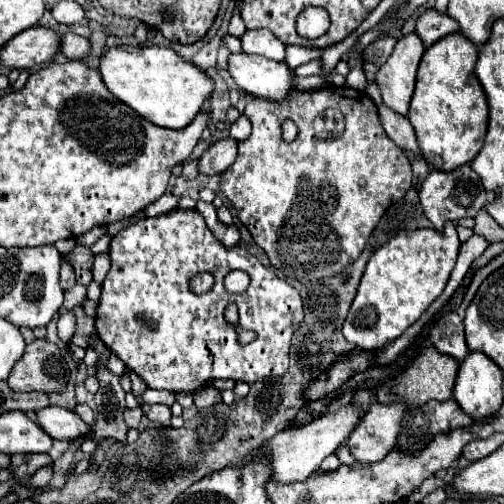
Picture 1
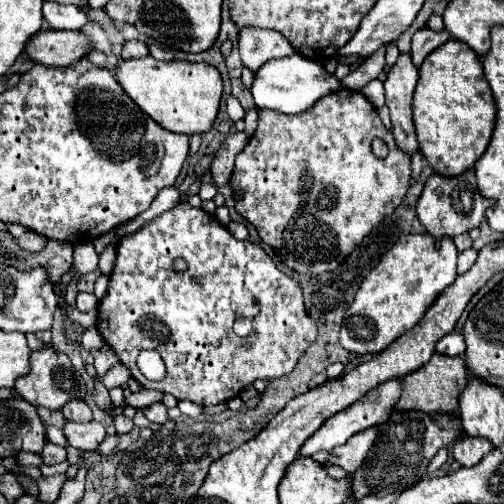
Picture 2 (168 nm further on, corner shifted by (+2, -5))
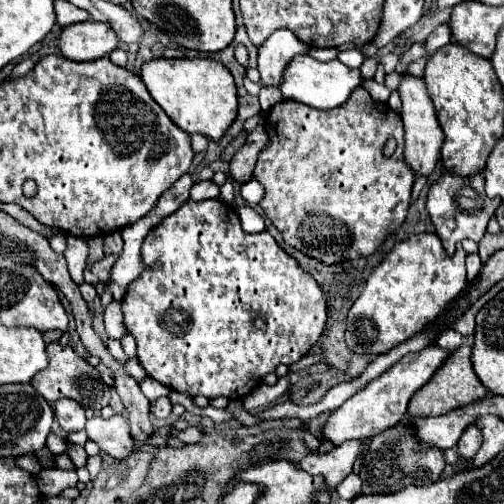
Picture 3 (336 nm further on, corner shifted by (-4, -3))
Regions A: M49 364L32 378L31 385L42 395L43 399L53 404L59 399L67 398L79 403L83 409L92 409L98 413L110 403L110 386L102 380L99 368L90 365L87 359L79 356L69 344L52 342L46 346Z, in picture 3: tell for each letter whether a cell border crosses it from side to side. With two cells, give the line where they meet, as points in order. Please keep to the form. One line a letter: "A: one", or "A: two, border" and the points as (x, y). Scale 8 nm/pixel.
A: one

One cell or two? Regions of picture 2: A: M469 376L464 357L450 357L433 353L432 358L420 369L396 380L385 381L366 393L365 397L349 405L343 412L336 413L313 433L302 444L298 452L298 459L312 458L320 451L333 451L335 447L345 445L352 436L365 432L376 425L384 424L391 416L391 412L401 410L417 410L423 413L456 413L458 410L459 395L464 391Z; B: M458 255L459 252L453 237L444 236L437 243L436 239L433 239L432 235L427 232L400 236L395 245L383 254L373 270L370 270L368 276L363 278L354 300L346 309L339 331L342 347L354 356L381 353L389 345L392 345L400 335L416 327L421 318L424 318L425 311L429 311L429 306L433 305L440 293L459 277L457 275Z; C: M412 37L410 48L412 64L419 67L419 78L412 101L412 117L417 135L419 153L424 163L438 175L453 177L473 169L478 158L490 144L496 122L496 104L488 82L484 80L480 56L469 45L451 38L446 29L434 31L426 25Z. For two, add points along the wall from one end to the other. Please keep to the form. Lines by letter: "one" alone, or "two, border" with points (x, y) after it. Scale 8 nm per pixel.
A: two, border (401, 378), (400, 393), (393, 409)
B: one
C: two, border (450, 38), (440, 44), (419, 67)

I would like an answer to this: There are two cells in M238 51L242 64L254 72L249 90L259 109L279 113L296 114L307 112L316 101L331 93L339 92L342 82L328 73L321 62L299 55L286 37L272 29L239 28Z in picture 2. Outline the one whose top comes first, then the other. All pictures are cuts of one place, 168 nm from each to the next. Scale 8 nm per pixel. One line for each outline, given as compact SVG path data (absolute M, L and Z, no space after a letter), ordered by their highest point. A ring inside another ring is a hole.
M239 28L238 51L242 64L252 72L271 59L297 52L280 32L262 28Z
M297 52L289 57L271 59L254 72L249 90L259 109L270 109L279 113L296 114L307 112L316 101L331 93L339 92L342 82L334 74L328 73L321 62L313 61Z

